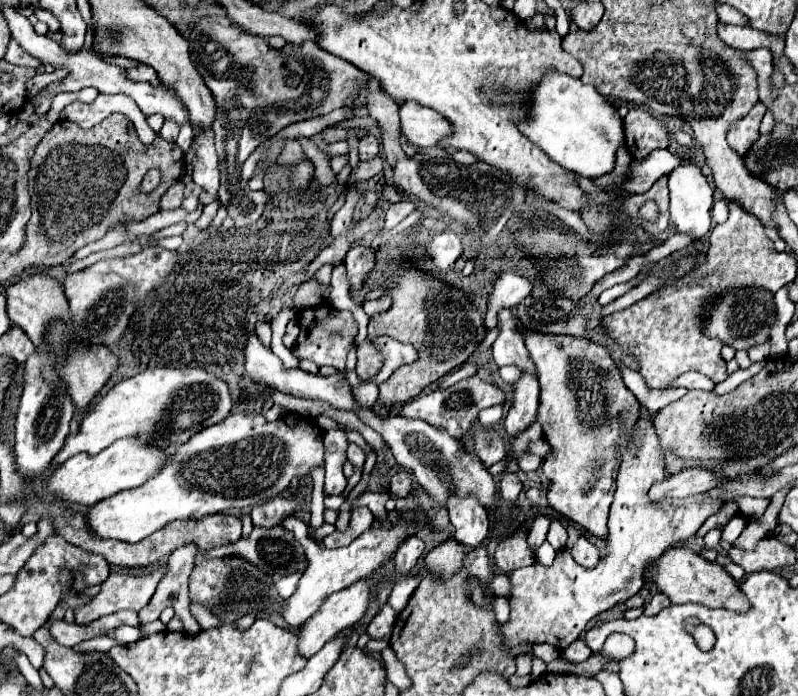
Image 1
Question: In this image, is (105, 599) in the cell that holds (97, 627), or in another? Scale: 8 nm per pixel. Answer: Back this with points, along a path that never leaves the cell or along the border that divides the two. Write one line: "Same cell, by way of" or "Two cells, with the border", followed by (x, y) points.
Two cells, with the border (75, 623), (84, 626), (94, 622), (94, 620), (99, 620), (102, 616), (114, 614), (114, 612), (123, 609), (133, 610), (133, 612), (137, 613)

